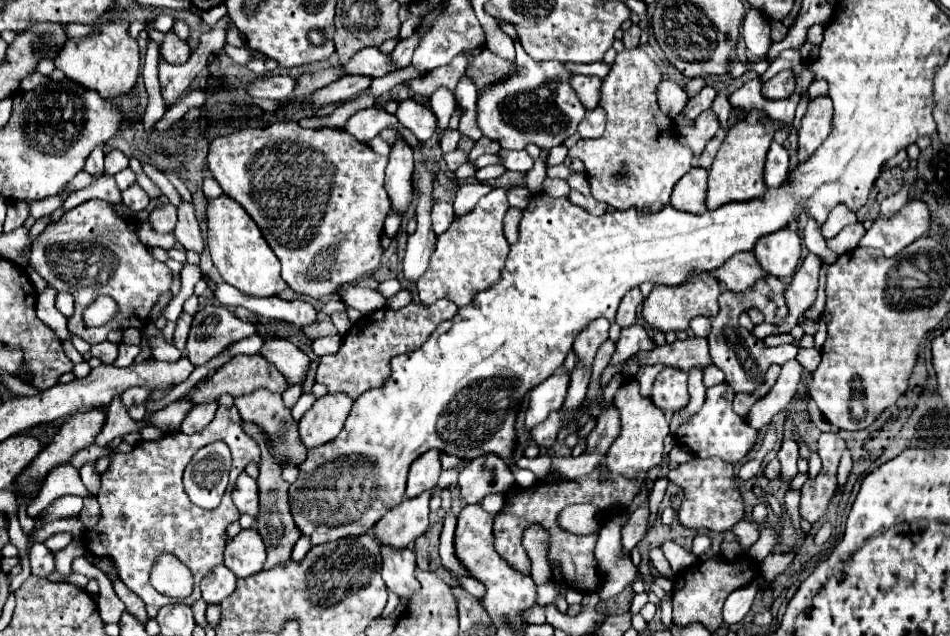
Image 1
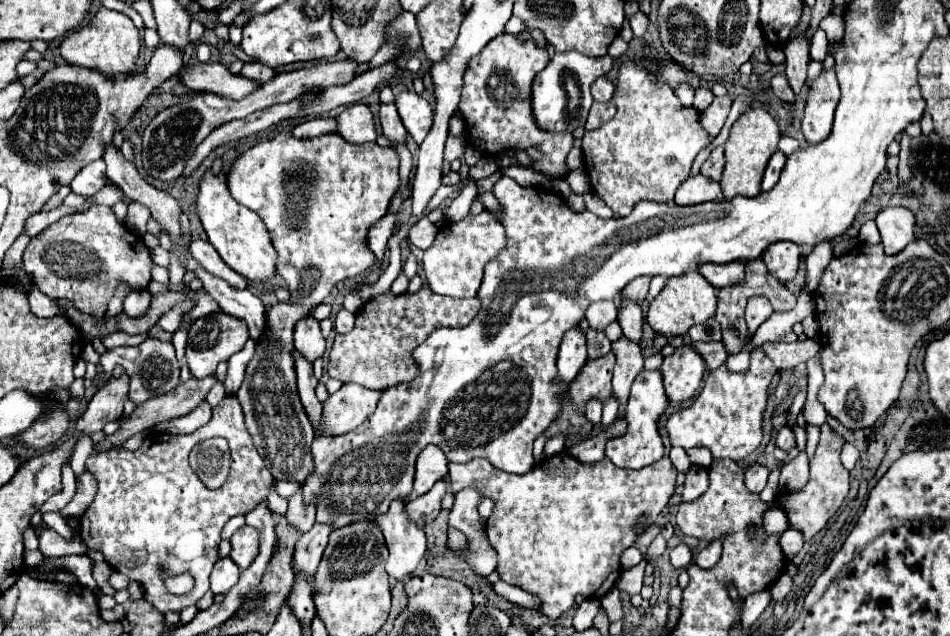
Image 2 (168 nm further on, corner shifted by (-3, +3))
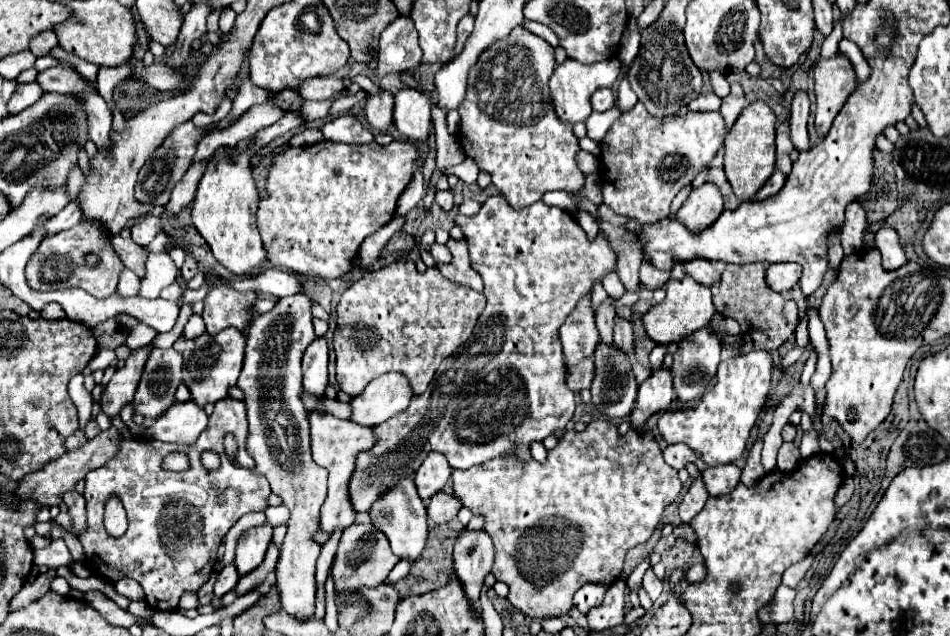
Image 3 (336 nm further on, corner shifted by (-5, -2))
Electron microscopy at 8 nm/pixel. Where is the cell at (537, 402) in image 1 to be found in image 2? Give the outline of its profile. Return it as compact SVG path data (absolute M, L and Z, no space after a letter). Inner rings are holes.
M573 327L563 335L559 357L557 357L557 369L563 383L569 385L585 365L587 361L585 349L587 349L587 339L579 327Z

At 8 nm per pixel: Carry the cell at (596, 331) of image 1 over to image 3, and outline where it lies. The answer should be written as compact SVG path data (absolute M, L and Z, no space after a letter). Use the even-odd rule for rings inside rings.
M639 286L639 292L625 292L621 298L617 298L617 300L613 302L613 306L615 306L615 308L621 308L621 306L633 306L635 300L641 298L643 292L645 292L643 286Z

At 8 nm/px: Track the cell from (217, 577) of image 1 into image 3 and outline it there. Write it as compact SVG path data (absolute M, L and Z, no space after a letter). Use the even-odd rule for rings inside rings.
M227 564L227 566L221 570L221 574L219 574L217 582L215 582L215 596L221 598L223 594L231 592L231 590L235 588L237 580L239 580L239 572L237 572L235 564Z

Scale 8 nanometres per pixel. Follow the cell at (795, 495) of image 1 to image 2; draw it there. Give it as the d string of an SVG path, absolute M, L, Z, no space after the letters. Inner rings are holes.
M801 451L795 459L791 459L783 469L779 477L779 487L787 491L801 489L809 479L809 459L807 453Z

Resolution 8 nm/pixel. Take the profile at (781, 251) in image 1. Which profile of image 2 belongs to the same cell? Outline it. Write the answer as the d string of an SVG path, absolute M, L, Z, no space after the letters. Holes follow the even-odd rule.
M775 243L763 253L767 271L781 283L791 281L797 275L801 263L801 251L795 243Z

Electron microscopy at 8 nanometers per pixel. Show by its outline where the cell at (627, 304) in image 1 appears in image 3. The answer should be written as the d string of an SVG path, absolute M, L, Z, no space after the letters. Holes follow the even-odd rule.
M643 262L641 270L639 270L639 278L641 278L643 286L647 286L649 290L655 290L655 288L665 286L665 282L671 278L671 272L659 272L649 262Z

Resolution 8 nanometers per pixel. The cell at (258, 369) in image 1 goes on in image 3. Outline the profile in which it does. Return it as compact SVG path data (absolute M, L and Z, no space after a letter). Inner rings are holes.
M111 426L111 428L105 430L105 432L99 432L99 434L97 434L93 440L89 440L85 446L81 446L81 448L77 448L77 450L71 450L71 452L65 452L59 460L53 460L51 464L47 464L47 466L45 466L43 470L39 470L39 472L27 474L27 476L21 480L19 488L15 490L17 496L21 496L21 498L35 498L37 502L41 502L41 504L45 504L45 506L57 506L57 504L61 502L61 500L59 500L59 498L61 498L59 494L65 494L65 492L73 490L75 484L77 484L79 480L83 480L89 470L99 468L99 466L107 464L113 456L117 456L121 440L123 440L123 434L121 434L121 430L117 430L115 426Z

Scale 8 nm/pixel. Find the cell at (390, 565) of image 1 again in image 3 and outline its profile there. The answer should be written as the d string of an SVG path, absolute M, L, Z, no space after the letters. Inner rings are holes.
M403 478L395 488L391 488L387 494L381 496L371 506L371 522L375 528L379 528L391 544L393 554L397 554L399 560L409 560L411 564L421 558L423 548L427 546L427 516L425 516L425 506L415 490L413 480Z

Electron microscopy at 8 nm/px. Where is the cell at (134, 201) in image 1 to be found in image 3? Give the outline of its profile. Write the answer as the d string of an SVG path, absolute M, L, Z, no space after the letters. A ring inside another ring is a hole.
M149 214L149 216L145 216L139 224L135 224L135 226L131 228L131 236L133 236L133 240L135 240L139 246L147 246L147 244L157 236L157 232L161 232L161 226L163 226L161 216Z

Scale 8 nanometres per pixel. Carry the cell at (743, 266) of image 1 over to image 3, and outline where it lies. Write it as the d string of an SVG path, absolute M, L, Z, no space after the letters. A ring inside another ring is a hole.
M703 258L689 260L687 264L683 264L683 268L685 268L685 274L689 274L693 280L697 280L699 284L709 286L709 288L715 282L719 282L719 278L721 278L721 272L719 272L717 264L709 262L709 260L703 260Z

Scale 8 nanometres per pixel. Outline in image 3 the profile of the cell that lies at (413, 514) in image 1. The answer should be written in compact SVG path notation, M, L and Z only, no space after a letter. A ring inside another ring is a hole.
M437 492L427 506L427 518L431 520L431 524L445 524L451 518L455 518L455 514L459 512L461 502L453 496L453 494L445 494L445 492Z

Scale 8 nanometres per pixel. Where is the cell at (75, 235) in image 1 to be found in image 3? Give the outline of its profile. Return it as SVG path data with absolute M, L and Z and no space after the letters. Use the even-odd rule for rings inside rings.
M83 218L75 228L43 238L37 252L31 256L27 264L27 284L37 292L51 292L59 288L81 288L95 298L105 298L115 292L115 286L123 270L125 266L117 256L117 252L113 250L111 234L107 232L107 228L103 228L101 222ZM91 252L99 256L97 266L87 266L85 262L85 256Z

